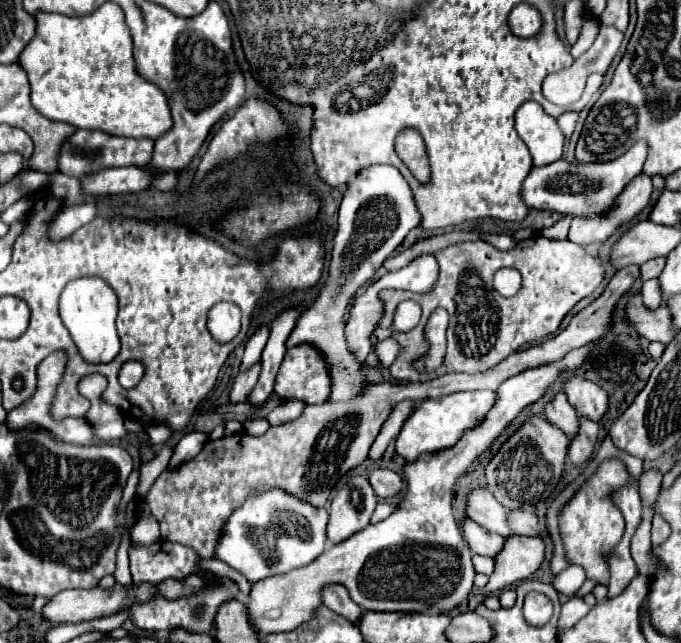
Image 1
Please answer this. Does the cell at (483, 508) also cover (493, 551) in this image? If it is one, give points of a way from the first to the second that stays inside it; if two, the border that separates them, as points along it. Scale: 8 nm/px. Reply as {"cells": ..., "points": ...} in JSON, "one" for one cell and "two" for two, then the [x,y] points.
{"cells":"two","points":[[467,517],[470,517],[476,524],[482,526],[482,528],[486,528],[487,531],[495,532],[496,534],[503,536],[503,539],[506,539]]}

